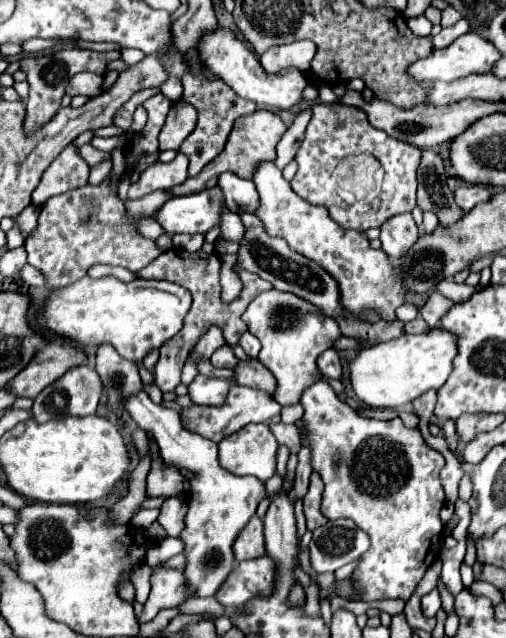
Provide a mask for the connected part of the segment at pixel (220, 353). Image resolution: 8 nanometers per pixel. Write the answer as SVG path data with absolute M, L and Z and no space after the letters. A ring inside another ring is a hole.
M228 345L220 347L220 349L212 355L210 361L212 361L214 367L230 367L230 369L234 369L234 367L238 365L238 359L236 359L234 351L232 351Z

